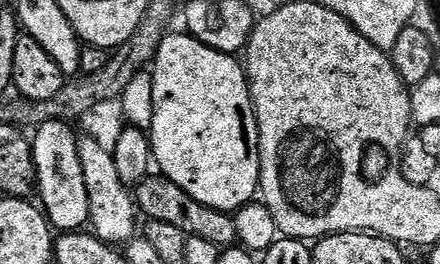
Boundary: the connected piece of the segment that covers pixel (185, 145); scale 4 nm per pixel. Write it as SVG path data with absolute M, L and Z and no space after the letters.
M188 33L168 34L159 43L151 72L154 121L147 134L156 168L207 207L232 214L250 204L259 193L261 156L244 64L234 54L215 51Z

